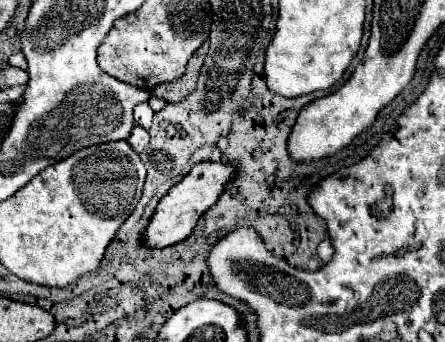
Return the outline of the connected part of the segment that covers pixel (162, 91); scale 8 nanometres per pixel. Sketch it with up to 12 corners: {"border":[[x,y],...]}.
{"border":[[207,41],[189,59],[185,75],[153,87],[151,95],[179,103],[195,89]]}

